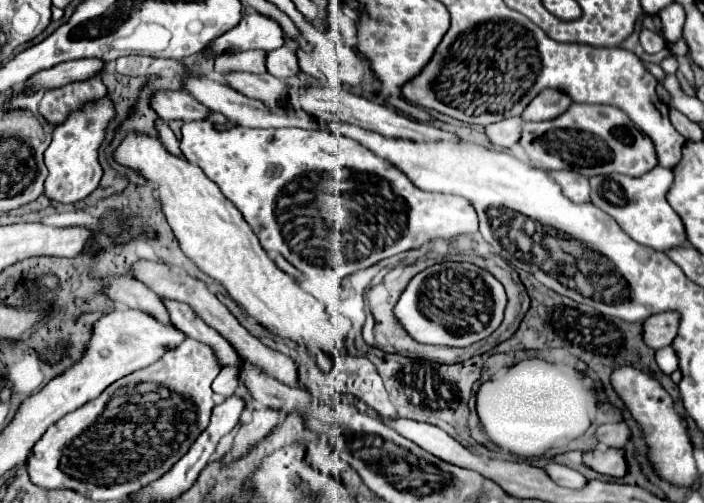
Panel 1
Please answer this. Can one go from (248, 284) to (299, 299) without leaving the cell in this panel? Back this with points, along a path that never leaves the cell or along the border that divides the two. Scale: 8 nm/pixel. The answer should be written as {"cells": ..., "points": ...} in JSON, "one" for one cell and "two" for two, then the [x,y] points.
{"cells":"one","points":[[288,299]]}

